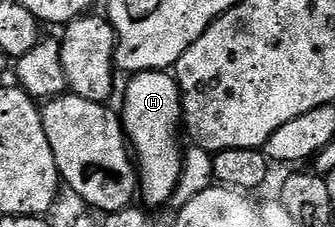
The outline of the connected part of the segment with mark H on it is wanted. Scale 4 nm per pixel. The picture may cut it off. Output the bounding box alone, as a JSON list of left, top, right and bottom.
[120,69,185,208]

